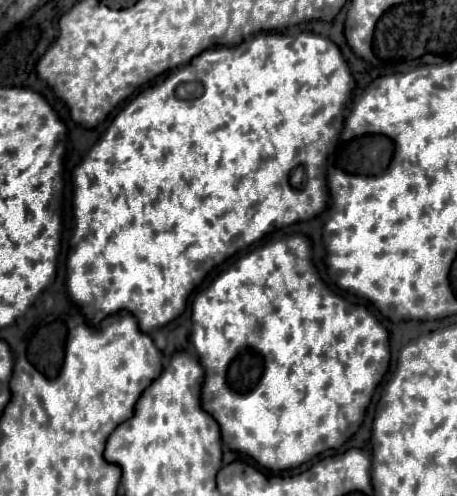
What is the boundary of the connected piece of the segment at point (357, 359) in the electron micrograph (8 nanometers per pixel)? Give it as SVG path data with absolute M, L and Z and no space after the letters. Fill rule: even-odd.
M297 234L261 248L255 248L251 254L241 256L233 268L229 268L225 274L221 274L207 290L197 294L193 302L193 330L191 330L191 342L201 358L201 364L205 368L205 382L203 382L203 408L219 422L223 442L237 452L249 454L257 464L269 470L291 470L299 468L301 464L309 462L317 454L343 446L363 424L365 410L371 402L373 390L377 382L383 380L383 376L389 370L389 332L383 328L383 324L373 316L373 312L363 304L349 304L343 296L335 294L319 276L313 258L311 258L311 244L305 236Z

